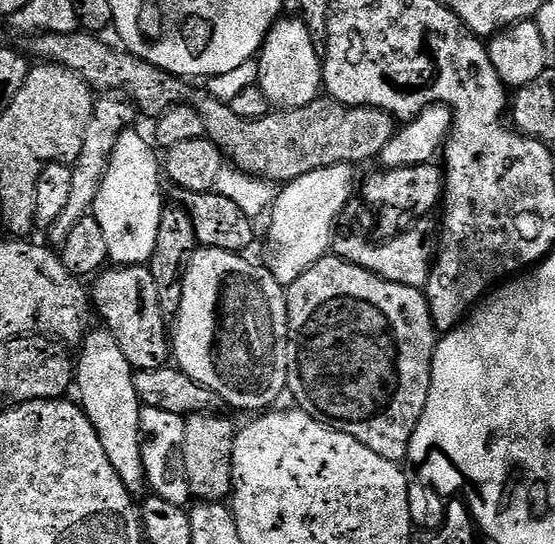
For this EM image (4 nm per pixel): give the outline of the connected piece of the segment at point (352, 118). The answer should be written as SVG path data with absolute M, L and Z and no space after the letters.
M84 30L73 33L38 32L30 35L28 40L30 57L37 56L33 58L75 70L75 74L86 80L94 93L120 94L132 101L140 111L142 108L150 118L163 115L172 105L192 104L195 110L199 110L199 118L203 118L205 136L219 146L222 156L231 162L232 167L277 186L284 186L303 174L336 164L358 166L364 160L376 161L387 142L391 142L395 131L395 121L389 112L378 108L347 106L332 98L318 98L295 108L270 110L266 116L256 118L237 116L232 106L218 100L208 90L193 92L189 85L192 83L182 77L148 64L128 50L112 48L104 44L101 38Z

